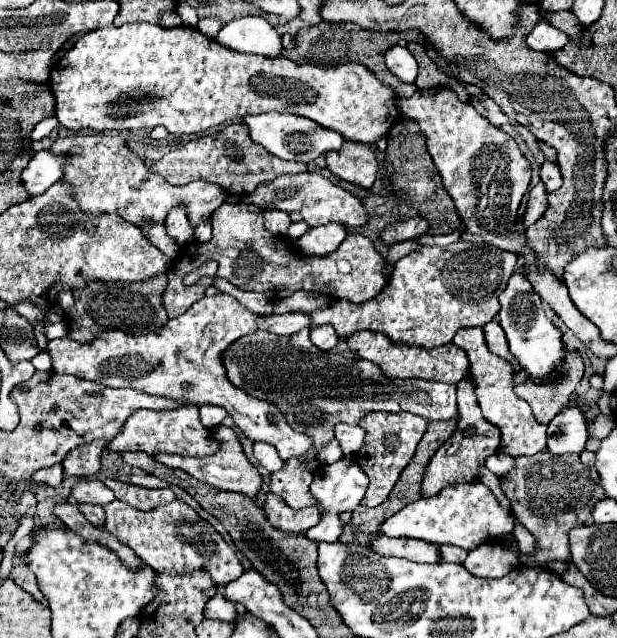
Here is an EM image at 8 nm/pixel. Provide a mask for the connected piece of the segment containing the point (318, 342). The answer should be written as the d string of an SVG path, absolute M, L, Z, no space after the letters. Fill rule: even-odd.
M318 327L318 329L314 329L312 331L312 335L310 335L310 339L312 339L312 343L318 347L318 349L322 349L322 351L330 351L336 343L338 343L338 335L336 335L336 331L334 331L334 327Z

